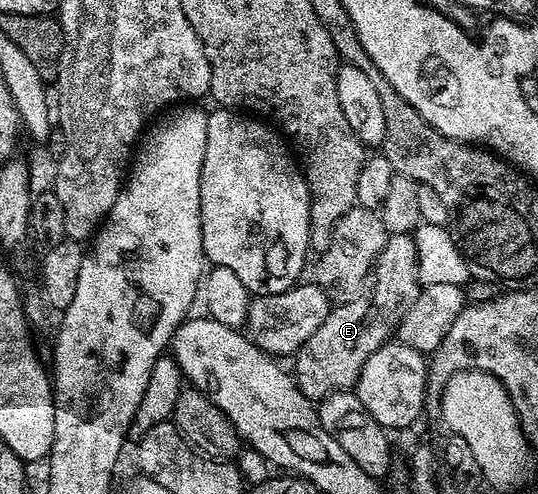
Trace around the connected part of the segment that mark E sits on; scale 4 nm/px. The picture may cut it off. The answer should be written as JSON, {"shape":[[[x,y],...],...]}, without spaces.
{"shape":[[[389,234],[382,252],[366,276],[364,287],[354,300],[333,305],[326,320],[294,355],[294,381],[310,399],[319,400],[336,390],[352,390],[362,364],[397,333],[402,316],[421,292],[416,239],[412,234]]]}

